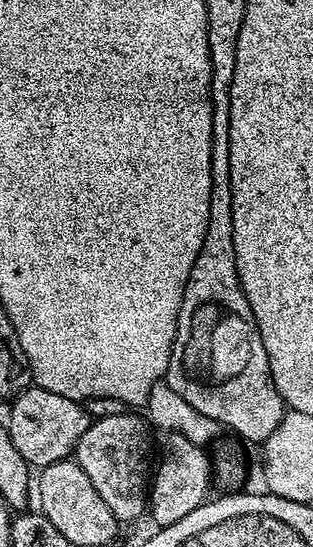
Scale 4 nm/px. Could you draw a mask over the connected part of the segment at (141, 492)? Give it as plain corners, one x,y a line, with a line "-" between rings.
127,413
94,419
78,442
76,462
88,473
96,493
100,493
108,509
123,524
145,516
148,511
148,480
152,475
150,433
151,428
141,414

